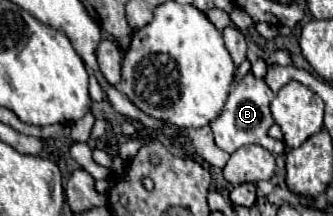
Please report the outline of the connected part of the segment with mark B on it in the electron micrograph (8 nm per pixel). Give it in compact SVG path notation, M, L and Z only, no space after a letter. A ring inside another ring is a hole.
M247 74L231 92L229 98L223 106L223 112L211 122L215 144L225 150L225 152L235 152L241 146L247 144L259 144L271 154L285 154L285 142L283 140L273 140L269 138L267 130L273 124L271 112L269 112L269 102L275 98L275 94L269 90L269 86L263 80L255 80L251 74Z

